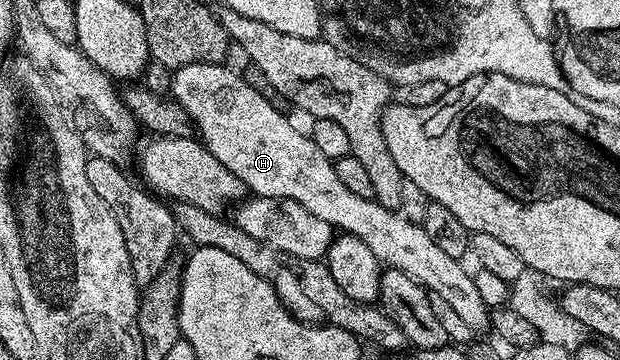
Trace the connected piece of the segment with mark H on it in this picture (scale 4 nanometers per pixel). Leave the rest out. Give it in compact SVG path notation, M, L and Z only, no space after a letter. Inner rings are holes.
M214 62L186 64L179 66L172 75L171 97L189 114L189 120L198 131L199 141L203 142L214 160L234 172L234 176L238 176L238 180L242 180L245 188L255 197L294 200L302 204L306 212L314 212L314 216L326 220L337 231L358 236L358 240L362 240L362 244L366 244L366 248L370 248L370 252L374 252L374 256L385 267L406 272L410 280L425 286L429 294L437 293L442 296L458 312L458 316L466 320L466 324L470 324L473 332L484 329L487 331L490 326L490 309L482 302L481 293L474 284L469 268L467 270L464 267L465 263L436 247L421 223L406 220L406 216L402 216L399 210L386 208L375 198L354 196L354 192L350 192L350 188L346 188L342 180L338 180L333 159L322 156L322 151L314 145L312 137L305 131L303 134L298 127L291 126L282 111L263 98L254 87L248 86L246 79L239 78L226 67L227 65Z

